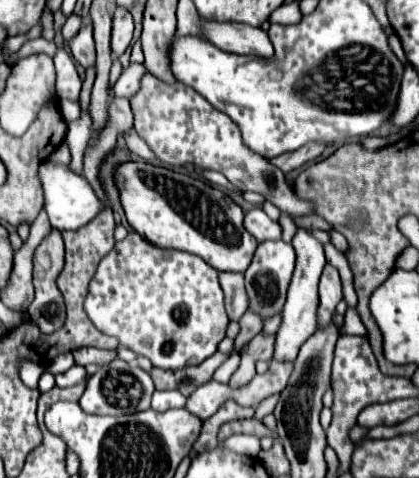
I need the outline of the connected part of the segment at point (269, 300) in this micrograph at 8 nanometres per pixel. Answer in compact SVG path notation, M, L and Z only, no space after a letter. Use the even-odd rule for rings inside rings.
M283 239L279 241L263 241L259 243L255 257L249 265L249 269L245 271L245 287L249 293L249 309L261 313L263 319L275 315L283 303L285 303L285 293L293 275L293 267L295 267L295 249L291 243L285 243Z

